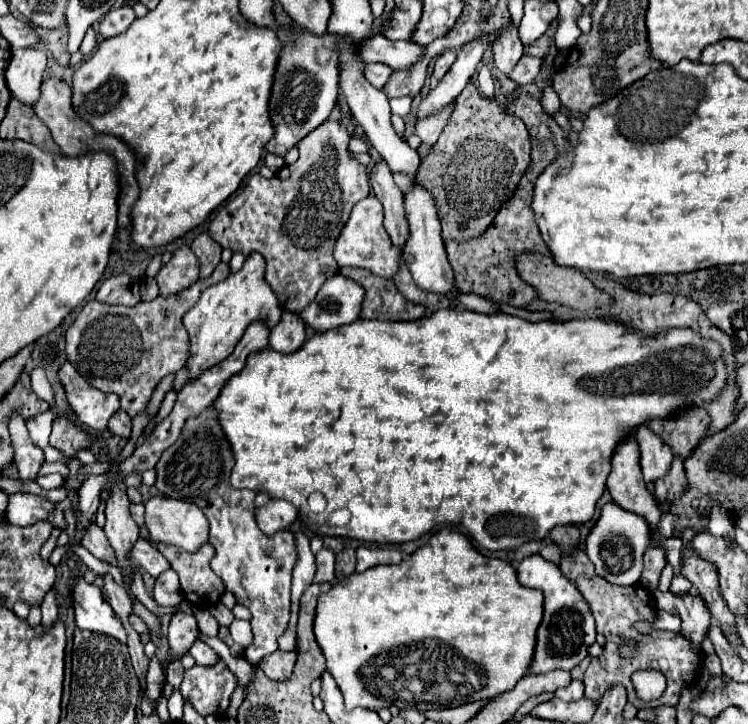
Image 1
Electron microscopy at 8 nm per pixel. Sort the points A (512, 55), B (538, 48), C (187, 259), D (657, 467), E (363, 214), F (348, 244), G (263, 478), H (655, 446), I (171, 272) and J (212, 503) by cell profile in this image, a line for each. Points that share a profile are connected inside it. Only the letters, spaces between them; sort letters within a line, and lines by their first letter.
A
B
C I
D H
E F
G
J

